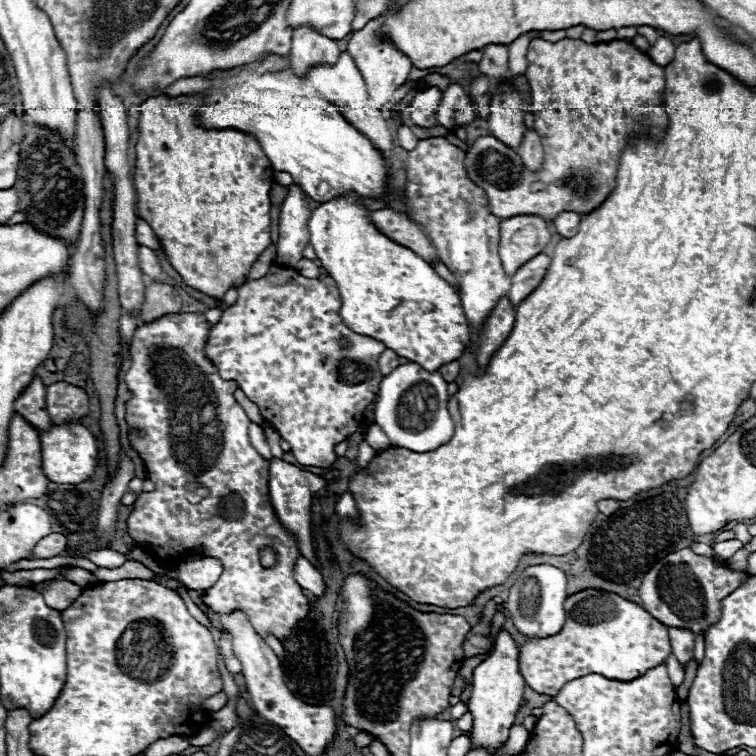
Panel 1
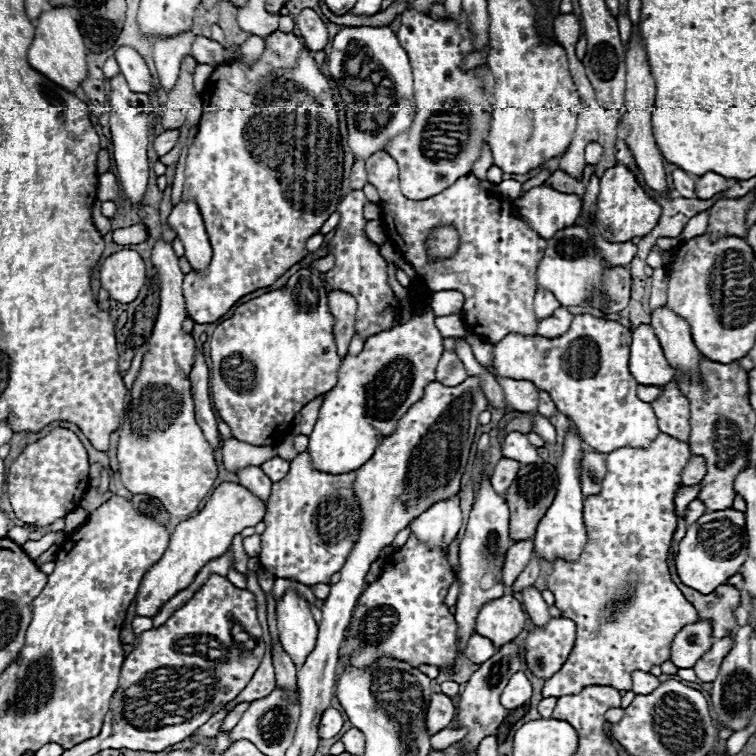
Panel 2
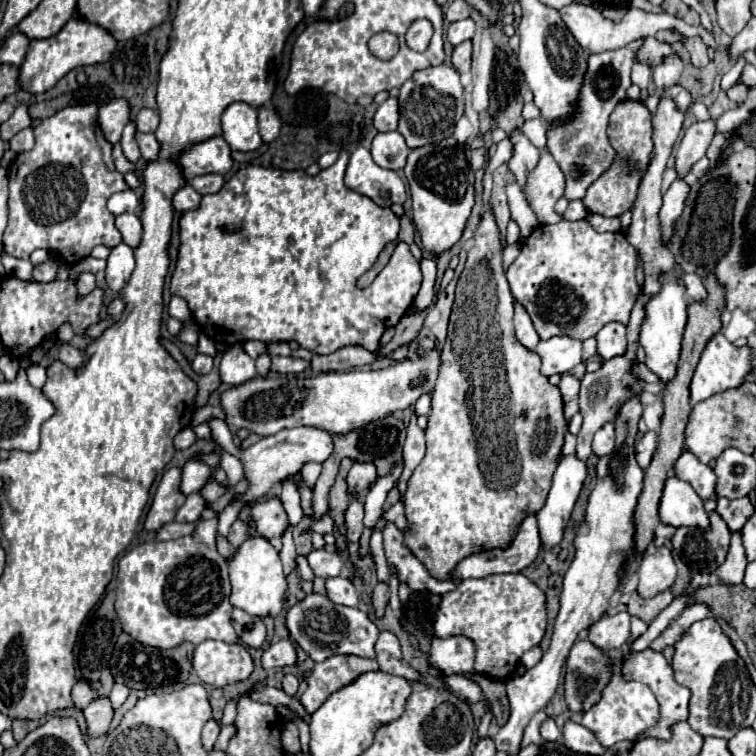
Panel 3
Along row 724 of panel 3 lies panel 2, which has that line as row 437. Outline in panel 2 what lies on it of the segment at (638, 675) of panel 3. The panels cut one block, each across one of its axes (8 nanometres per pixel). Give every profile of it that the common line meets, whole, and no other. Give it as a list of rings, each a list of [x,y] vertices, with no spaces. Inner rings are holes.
[[[658,434],[652,444],[648,448],[630,448],[630,446],[624,446],[624,448],[616,448],[612,450],[608,456],[606,456],[606,476],[602,480],[602,488],[598,494],[592,494],[584,500],[584,526],[586,526],[586,534],[588,534],[588,540],[586,540],[586,546],[584,546],[584,552],[580,554],[578,560],[564,560],[564,558],[556,558],[552,562],[552,572],[548,576],[548,590],[552,590],[554,598],[556,598],[556,606],[558,610],[562,612],[562,616],[568,616],[570,620],[576,622],[576,642],[574,642],[574,648],[566,660],[566,664],[562,666],[560,672],[556,672],[550,680],[546,680],[544,688],[542,688],[542,694],[544,698],[562,698],[562,696],[570,696],[570,694],[576,694],[580,692],[582,688],[590,686],[590,684],[600,684],[600,686],[612,686],[616,690],[630,690],[632,688],[632,674],[634,670],[642,670],[642,672],[650,672],[652,666],[662,666],[666,660],[668,660],[668,652],[670,652],[670,642],[672,642],[672,636],[676,636],[676,632],[680,632],[680,628],[684,628],[686,624],[694,624],[698,620],[698,612],[696,608],[692,608],[692,604],[684,598],[684,594],[676,588],[676,584],[670,580],[670,572],[668,572],[668,566],[666,566],[666,558],[668,558],[668,548],[670,548],[670,542],[672,542],[672,534],[676,530],[676,512],[674,512],[674,494],[676,490],[680,488],[680,472],[684,468],[684,464],[688,462],[690,458],[690,448],[686,442],[680,442],[668,434]]]

